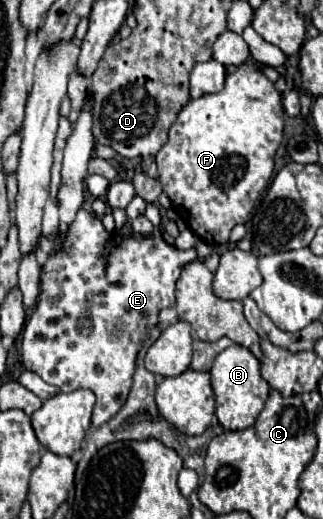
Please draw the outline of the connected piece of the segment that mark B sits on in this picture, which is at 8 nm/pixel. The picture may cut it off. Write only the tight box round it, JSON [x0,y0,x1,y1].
[209,343,271,431]

